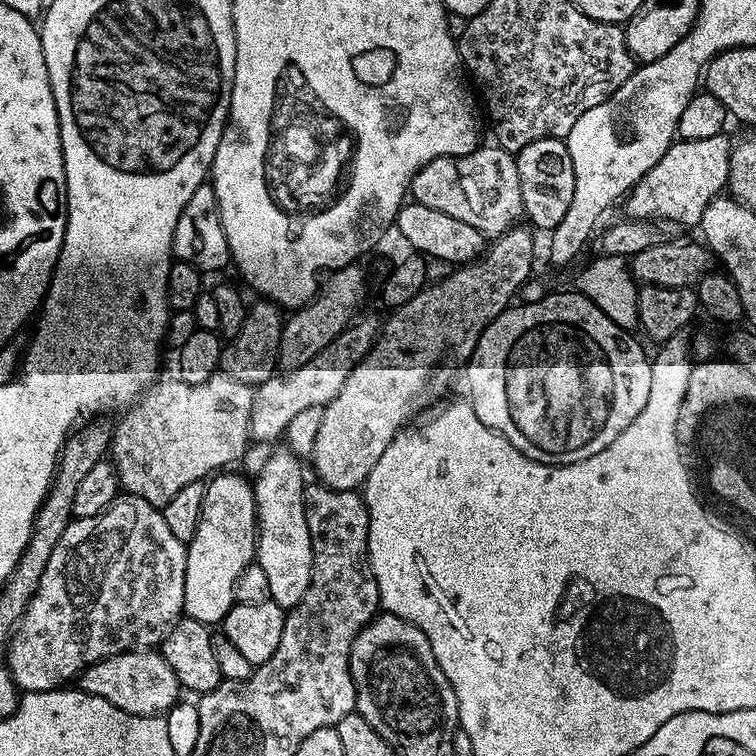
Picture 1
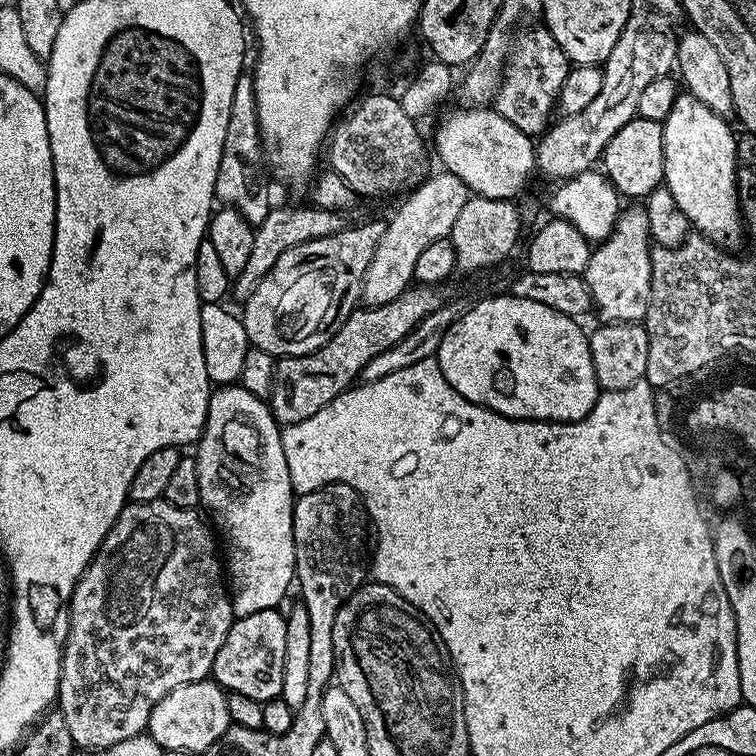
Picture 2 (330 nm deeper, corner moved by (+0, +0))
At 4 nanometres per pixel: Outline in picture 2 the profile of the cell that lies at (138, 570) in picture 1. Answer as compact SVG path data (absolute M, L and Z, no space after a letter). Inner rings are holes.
M163 498L145 504L135 502L125 504L124 509L121 510L114 522L114 526L100 543L95 558L90 561L88 569L76 581L68 612L68 637L64 643L64 653L62 654L58 710L62 714L62 718L66 718L66 726L70 729L70 738L77 749L109 748L118 742L126 742L126 738L141 735L148 727L148 719L154 706L158 706L158 702L162 702L162 698L166 698L166 694L170 694L170 690L211 677L214 657L217 656L218 649L222 647L222 642L226 642L226 634L230 630L234 617L230 588L222 575L222 556L221 553L220 556L216 553L218 540L212 537L213 529L209 527L206 520L206 525L204 525L200 514L199 511L191 508L174 506Z

